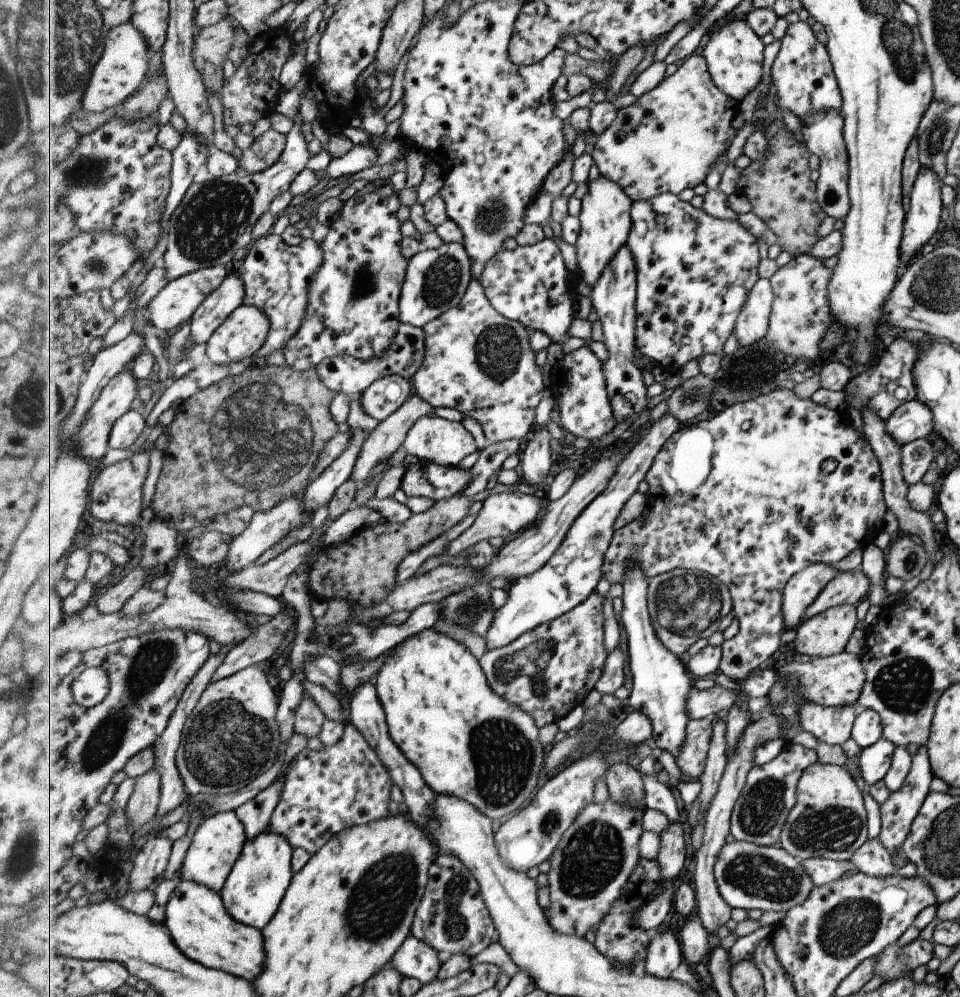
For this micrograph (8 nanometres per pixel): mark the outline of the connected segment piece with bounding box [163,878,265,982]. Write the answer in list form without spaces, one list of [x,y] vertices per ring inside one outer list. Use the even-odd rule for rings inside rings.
[[[182,878],[166,904],[164,926],[169,930],[176,946],[190,960],[208,968],[220,969],[234,976],[255,980],[263,972],[265,942],[257,928],[240,924],[227,912],[221,894]]]

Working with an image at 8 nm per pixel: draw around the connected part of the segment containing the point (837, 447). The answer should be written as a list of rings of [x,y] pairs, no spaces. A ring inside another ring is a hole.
[[[780,389],[751,401],[734,404],[710,420],[700,422],[697,425],[689,424],[689,426],[681,428],[666,443],[664,450],[659,452],[653,467],[647,474],[646,482],[649,486],[646,497],[651,513],[642,514],[634,522],[614,532],[614,540],[610,545],[610,551],[607,552],[606,564],[603,568],[604,578],[610,584],[617,582],[622,586],[627,560],[629,557],[633,557],[642,564],[651,578],[683,568],[693,572],[694,576],[701,574],[717,584],[721,588],[721,602],[723,602],[721,619],[733,611],[740,623],[740,632],[737,636],[725,640],[721,645],[724,658],[720,670],[733,681],[741,680],[740,686],[744,685],[746,679],[757,670],[755,668],[759,664],[763,664],[767,658],[771,658],[781,648],[781,638],[784,638],[786,631],[783,618],[784,592],[791,578],[807,568],[809,564],[831,565],[833,562],[838,562],[854,549],[863,548],[873,543],[875,536],[885,530],[883,518],[885,518],[887,508],[883,501],[880,467],[864,435],[851,428],[842,408],[831,410],[825,406],[818,406],[810,399],[801,399],[793,390]],[[828,458],[831,458],[836,466],[833,472],[824,474],[820,466]]]

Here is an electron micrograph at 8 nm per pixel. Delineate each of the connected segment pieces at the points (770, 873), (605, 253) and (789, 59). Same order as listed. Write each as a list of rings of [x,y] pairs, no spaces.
[[[746,841],[729,842],[715,864],[717,886],[733,908],[764,912],[788,912],[807,900],[814,888],[804,864],[779,845],[761,847]]]
[[[601,175],[587,184],[588,191],[582,198],[582,212],[579,216],[582,232],[576,245],[576,254],[582,279],[593,290],[615,254],[628,244],[631,230],[634,228],[631,215],[634,201],[627,196],[621,185],[605,176]]]
[[[807,22],[791,24],[787,35],[781,40],[781,46],[772,64],[772,82],[775,87],[776,108],[792,112],[801,122],[811,112],[833,110],[839,113],[842,107],[841,90],[835,84],[834,72],[829,64],[829,52],[815,40]]]

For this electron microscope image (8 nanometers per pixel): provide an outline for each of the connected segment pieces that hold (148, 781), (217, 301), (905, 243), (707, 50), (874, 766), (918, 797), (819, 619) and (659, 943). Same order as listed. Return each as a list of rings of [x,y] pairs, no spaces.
[[[156,769],[136,779],[134,796],[126,807],[126,816],[135,829],[156,818],[161,796],[162,777]]]
[[[235,271],[215,292],[197,308],[190,320],[191,335],[195,344],[205,344],[213,337],[217,328],[245,302],[245,282]]]
[[[920,166],[913,182],[913,188],[911,188],[909,210],[902,223],[902,238],[899,248],[899,261],[902,269],[907,266],[909,258],[937,232],[942,208],[941,186],[943,186],[941,178],[931,168]]]
[[[733,20],[709,35],[702,56],[706,58],[711,77],[722,92],[730,98],[740,101],[745,98],[763,76],[763,52],[765,44],[755,33],[747,20]]]
[[[882,738],[871,746],[861,749],[858,755],[858,769],[865,785],[875,784],[885,777],[889,770],[893,750],[895,746]]]
[[[919,746],[913,756],[911,756],[910,768],[901,788],[897,792],[891,792],[889,797],[881,806],[878,806],[880,813],[880,832],[876,837],[879,840],[879,844],[883,844],[883,848],[889,852],[891,857],[895,857],[896,854],[901,854],[899,846],[903,844],[905,836],[909,834],[909,828],[913,818],[917,816],[919,808],[927,796],[929,790],[929,784],[932,779],[932,774],[926,754],[926,747]]]
[[[849,604],[823,610],[796,630],[796,652],[811,659],[843,652],[855,622],[855,608]]]
[[[661,927],[653,933],[647,959],[641,968],[659,979],[671,979],[673,972],[684,962],[677,936],[669,928]]]

